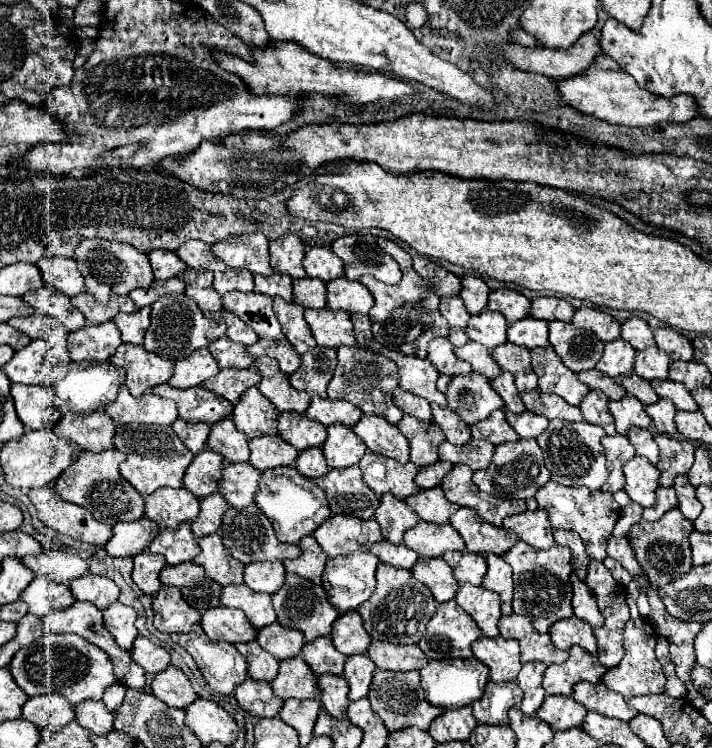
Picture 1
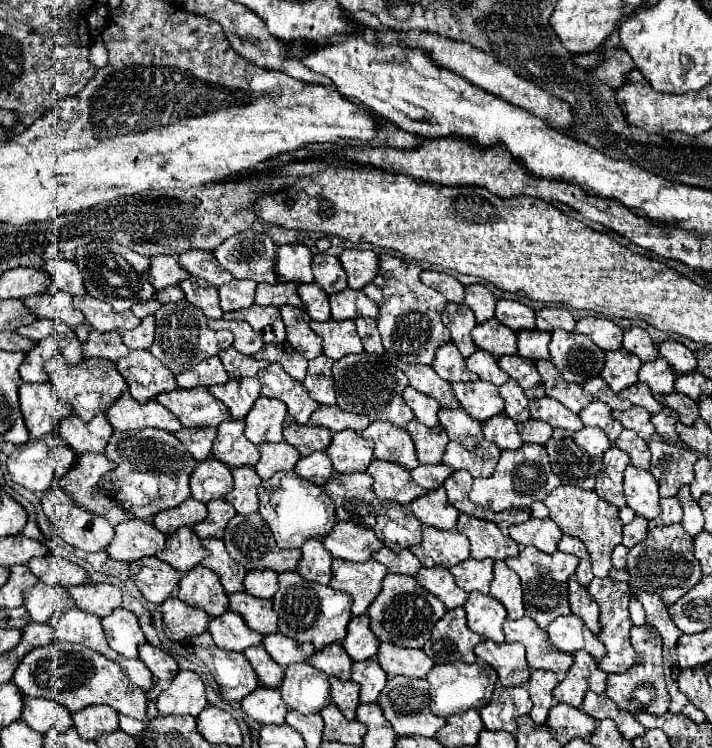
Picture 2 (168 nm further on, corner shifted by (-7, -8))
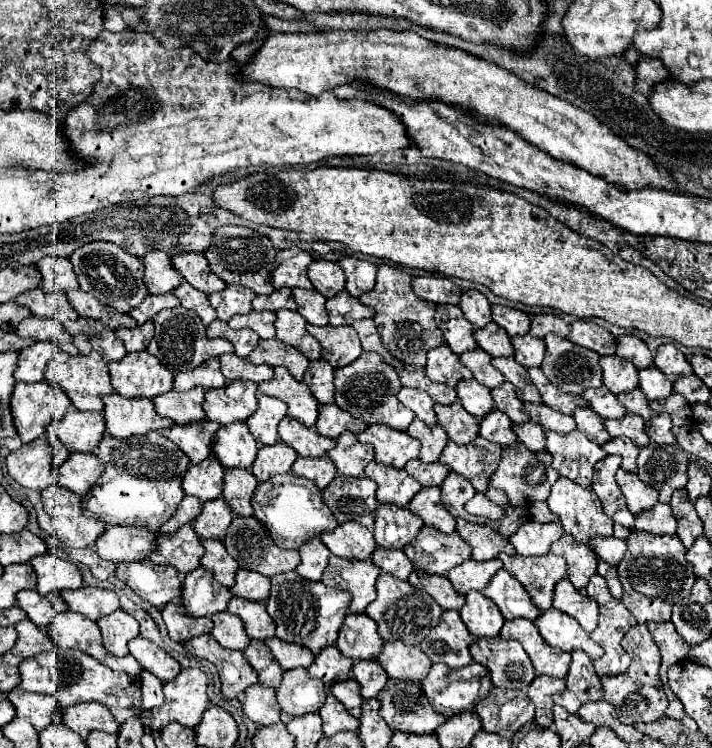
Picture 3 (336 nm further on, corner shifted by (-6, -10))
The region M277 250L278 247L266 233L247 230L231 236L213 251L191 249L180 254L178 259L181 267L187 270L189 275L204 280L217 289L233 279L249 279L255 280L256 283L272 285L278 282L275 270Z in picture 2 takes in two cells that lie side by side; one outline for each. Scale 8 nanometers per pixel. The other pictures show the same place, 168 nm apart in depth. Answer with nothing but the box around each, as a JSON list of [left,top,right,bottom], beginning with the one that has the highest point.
[[213,230,278,284],[178,249,234,288]]

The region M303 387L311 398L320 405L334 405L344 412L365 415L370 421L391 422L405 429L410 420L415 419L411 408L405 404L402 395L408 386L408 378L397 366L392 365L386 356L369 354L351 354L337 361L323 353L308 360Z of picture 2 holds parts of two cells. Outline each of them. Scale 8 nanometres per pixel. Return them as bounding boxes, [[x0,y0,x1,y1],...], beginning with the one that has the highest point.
[[333,352,415,429],[302,353,336,405]]

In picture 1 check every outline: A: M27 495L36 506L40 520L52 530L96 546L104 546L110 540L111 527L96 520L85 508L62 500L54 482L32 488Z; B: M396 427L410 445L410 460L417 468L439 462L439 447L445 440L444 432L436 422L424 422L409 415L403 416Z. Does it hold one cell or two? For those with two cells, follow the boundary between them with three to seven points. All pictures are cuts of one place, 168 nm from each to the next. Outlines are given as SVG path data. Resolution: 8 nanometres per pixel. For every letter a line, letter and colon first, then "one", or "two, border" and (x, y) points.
A: one
B: one

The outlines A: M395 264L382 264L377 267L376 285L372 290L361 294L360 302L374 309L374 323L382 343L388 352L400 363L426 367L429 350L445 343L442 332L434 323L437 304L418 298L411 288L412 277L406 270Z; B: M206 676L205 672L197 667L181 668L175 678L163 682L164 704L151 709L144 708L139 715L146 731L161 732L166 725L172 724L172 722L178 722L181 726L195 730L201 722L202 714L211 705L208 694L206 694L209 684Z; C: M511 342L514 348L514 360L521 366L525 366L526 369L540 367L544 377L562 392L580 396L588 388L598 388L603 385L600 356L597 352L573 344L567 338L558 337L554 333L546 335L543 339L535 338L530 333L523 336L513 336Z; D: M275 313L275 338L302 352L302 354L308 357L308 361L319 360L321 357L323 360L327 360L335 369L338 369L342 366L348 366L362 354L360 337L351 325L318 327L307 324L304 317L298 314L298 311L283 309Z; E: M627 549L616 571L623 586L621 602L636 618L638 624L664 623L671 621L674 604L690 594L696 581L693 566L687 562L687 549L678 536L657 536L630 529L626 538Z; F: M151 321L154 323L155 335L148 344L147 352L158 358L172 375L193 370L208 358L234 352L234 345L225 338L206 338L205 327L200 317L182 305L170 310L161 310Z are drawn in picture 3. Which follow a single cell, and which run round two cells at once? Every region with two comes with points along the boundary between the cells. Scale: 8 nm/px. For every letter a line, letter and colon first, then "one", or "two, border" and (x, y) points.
A: one
B: one
C: two, border (543, 339), (545, 353), (539, 366)
D: two, border (307, 324), (305, 329), (318, 343), (321, 356)
E: one
F: one

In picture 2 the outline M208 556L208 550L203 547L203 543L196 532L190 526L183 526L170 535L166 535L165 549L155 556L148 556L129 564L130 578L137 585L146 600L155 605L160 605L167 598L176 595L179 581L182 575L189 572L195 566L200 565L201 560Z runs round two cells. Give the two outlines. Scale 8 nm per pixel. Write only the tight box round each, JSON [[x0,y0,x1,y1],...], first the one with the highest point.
[[156,526,208,574],[129,555,182,605]]

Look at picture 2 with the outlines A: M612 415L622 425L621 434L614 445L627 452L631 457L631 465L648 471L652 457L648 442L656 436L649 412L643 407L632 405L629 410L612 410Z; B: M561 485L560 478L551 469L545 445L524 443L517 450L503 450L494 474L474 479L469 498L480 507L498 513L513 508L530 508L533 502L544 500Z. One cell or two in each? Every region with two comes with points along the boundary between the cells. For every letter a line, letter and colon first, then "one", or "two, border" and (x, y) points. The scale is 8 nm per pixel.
A: two, border (622, 429), (629, 428), (633, 430), (647, 442)
B: one

